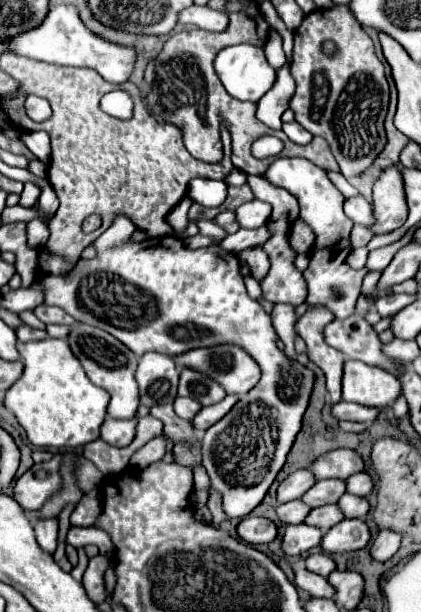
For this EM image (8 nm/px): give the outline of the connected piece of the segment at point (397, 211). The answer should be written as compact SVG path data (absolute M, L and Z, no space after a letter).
M391 166L387 170L383 170L383 174L377 178L377 182L373 184L373 228L369 226L369 230L373 234L387 234L393 232L397 228L403 226L405 222L405 194L401 190L401 174L399 174L401 166Z

